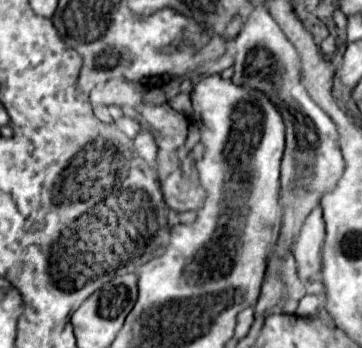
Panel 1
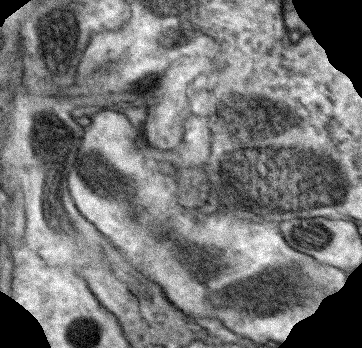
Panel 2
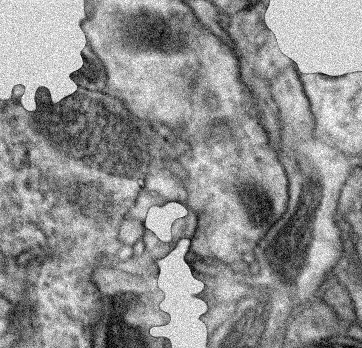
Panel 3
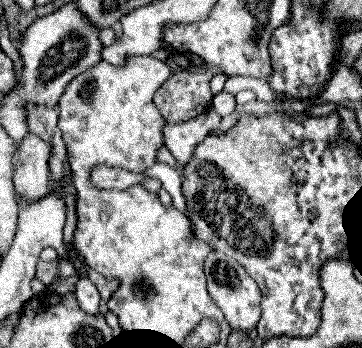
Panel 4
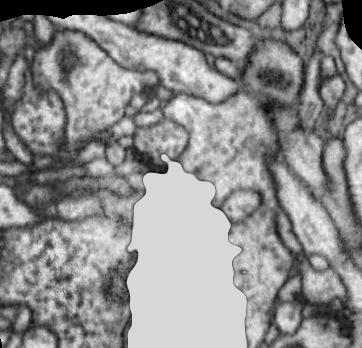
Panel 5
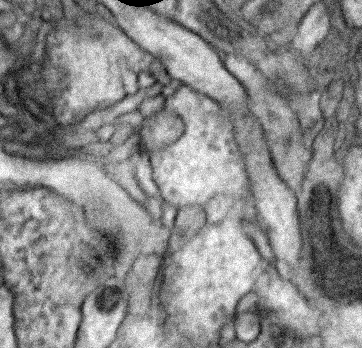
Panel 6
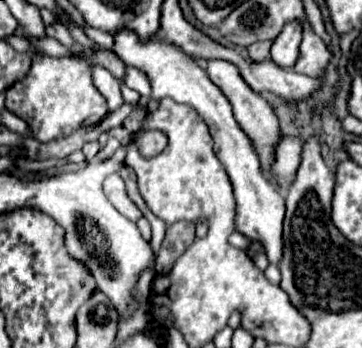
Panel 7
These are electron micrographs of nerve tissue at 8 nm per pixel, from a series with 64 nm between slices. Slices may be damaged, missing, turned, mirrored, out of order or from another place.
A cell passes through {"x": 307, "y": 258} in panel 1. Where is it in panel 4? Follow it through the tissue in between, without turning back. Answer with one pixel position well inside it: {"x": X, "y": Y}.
{"x": 30, "y": 164}

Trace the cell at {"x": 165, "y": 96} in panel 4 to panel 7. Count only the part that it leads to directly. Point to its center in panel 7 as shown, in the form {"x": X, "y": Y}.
{"x": 150, "y": 144}

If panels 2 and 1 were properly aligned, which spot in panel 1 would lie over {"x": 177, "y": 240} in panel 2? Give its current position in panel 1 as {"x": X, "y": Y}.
{"x": 223, "y": 225}

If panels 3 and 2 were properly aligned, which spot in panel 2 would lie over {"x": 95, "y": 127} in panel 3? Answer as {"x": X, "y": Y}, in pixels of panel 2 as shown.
{"x": 276, "y": 186}

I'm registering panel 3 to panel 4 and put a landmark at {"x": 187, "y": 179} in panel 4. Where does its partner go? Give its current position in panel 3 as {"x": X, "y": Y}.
{"x": 142, "y": 151}

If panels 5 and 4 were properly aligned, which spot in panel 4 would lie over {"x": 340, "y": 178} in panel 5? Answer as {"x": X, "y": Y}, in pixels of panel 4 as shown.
{"x": 12, "y": 170}

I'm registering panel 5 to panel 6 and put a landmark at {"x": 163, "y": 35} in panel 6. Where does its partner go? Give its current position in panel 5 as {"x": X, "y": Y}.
{"x": 147, "y": 50}

